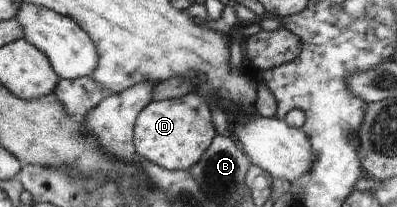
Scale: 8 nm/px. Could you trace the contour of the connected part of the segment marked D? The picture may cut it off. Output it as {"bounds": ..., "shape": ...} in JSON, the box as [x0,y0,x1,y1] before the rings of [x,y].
{"bounds":[133,92,217,170],"shape":[[[196,92],[175,100],[151,101],[138,113],[133,129],[136,153],[169,170],[189,170],[194,167],[217,134],[209,105]]]}

